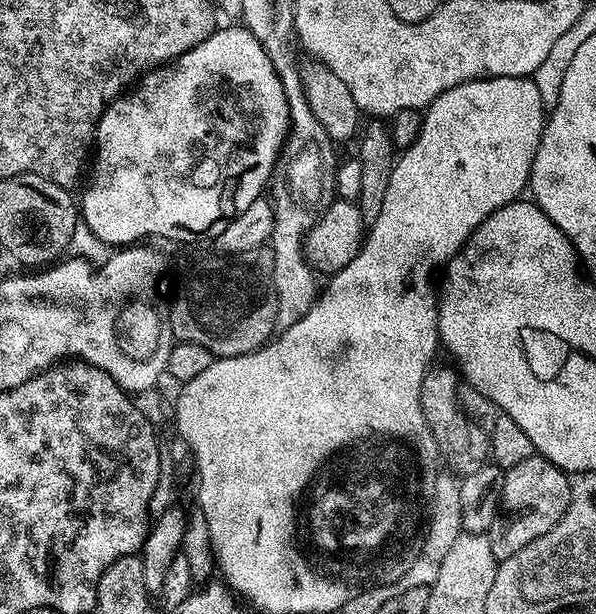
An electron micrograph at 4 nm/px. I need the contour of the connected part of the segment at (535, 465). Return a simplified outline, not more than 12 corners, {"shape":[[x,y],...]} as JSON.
{"shape":[[541,455],[505,470],[495,561],[552,531],[571,478]]}

